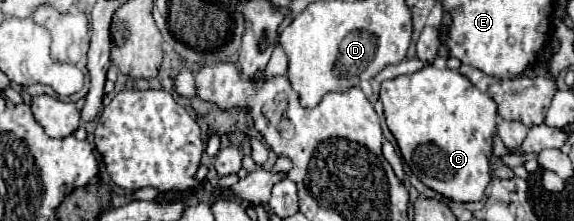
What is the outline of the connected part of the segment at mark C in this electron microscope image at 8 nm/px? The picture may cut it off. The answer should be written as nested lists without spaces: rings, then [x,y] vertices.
[[[430,64],[414,74],[384,80],[380,100],[384,104],[386,124],[398,142],[402,158],[428,188],[454,202],[476,202],[482,198],[482,192],[490,182],[488,156],[492,154],[492,136],[496,132],[496,102],[488,94],[480,92],[460,72]]]

